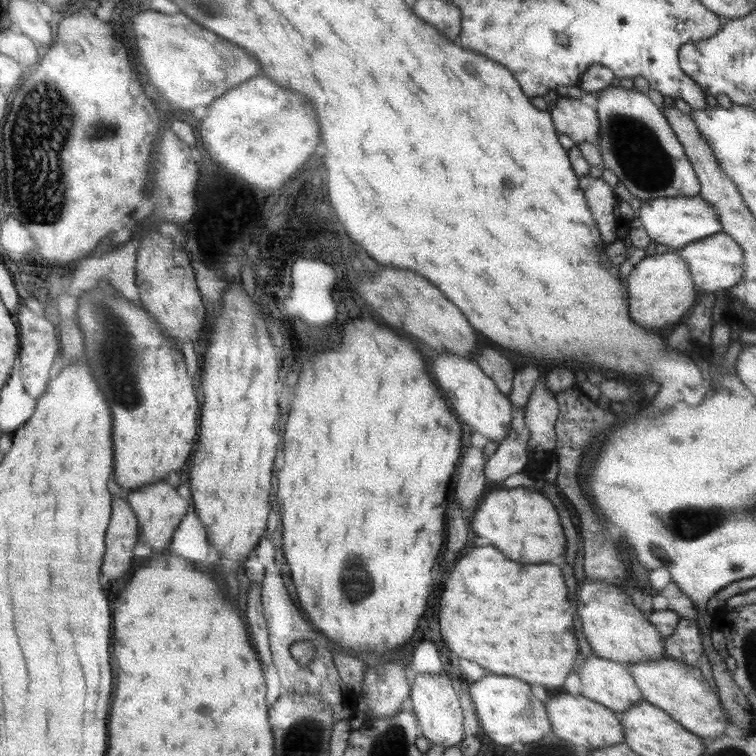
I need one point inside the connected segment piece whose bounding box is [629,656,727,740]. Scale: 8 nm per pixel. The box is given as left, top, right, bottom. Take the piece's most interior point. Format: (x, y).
(680, 690)

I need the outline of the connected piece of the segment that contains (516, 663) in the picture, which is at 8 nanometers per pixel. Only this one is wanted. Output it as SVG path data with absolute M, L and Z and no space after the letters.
M479 546L463 556L447 580L441 600L441 626L449 648L461 658L479 662L483 668L501 674L517 676L531 686L563 688L573 672L579 654L579 640L575 636L573 604L563 570L555 564L517 564L493 546Z

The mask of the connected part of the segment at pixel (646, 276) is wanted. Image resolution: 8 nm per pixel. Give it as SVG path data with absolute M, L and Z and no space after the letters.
M667 250L663 254L653 254L643 260L639 260L633 266L633 272L627 278L627 296L631 306L631 316L639 326L645 326L649 330L661 330L669 324L679 322L683 314L687 314L697 302L697 292L691 278L691 272L687 270L687 264L679 256L677 250Z

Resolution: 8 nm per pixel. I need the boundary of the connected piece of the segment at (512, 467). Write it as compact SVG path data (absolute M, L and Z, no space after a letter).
M515 406L515 422L513 432L505 442L499 444L497 452L487 460L485 476L489 482L505 482L509 476L519 474L527 466L529 458L529 442L531 442L531 428L527 426L525 418L527 406Z

